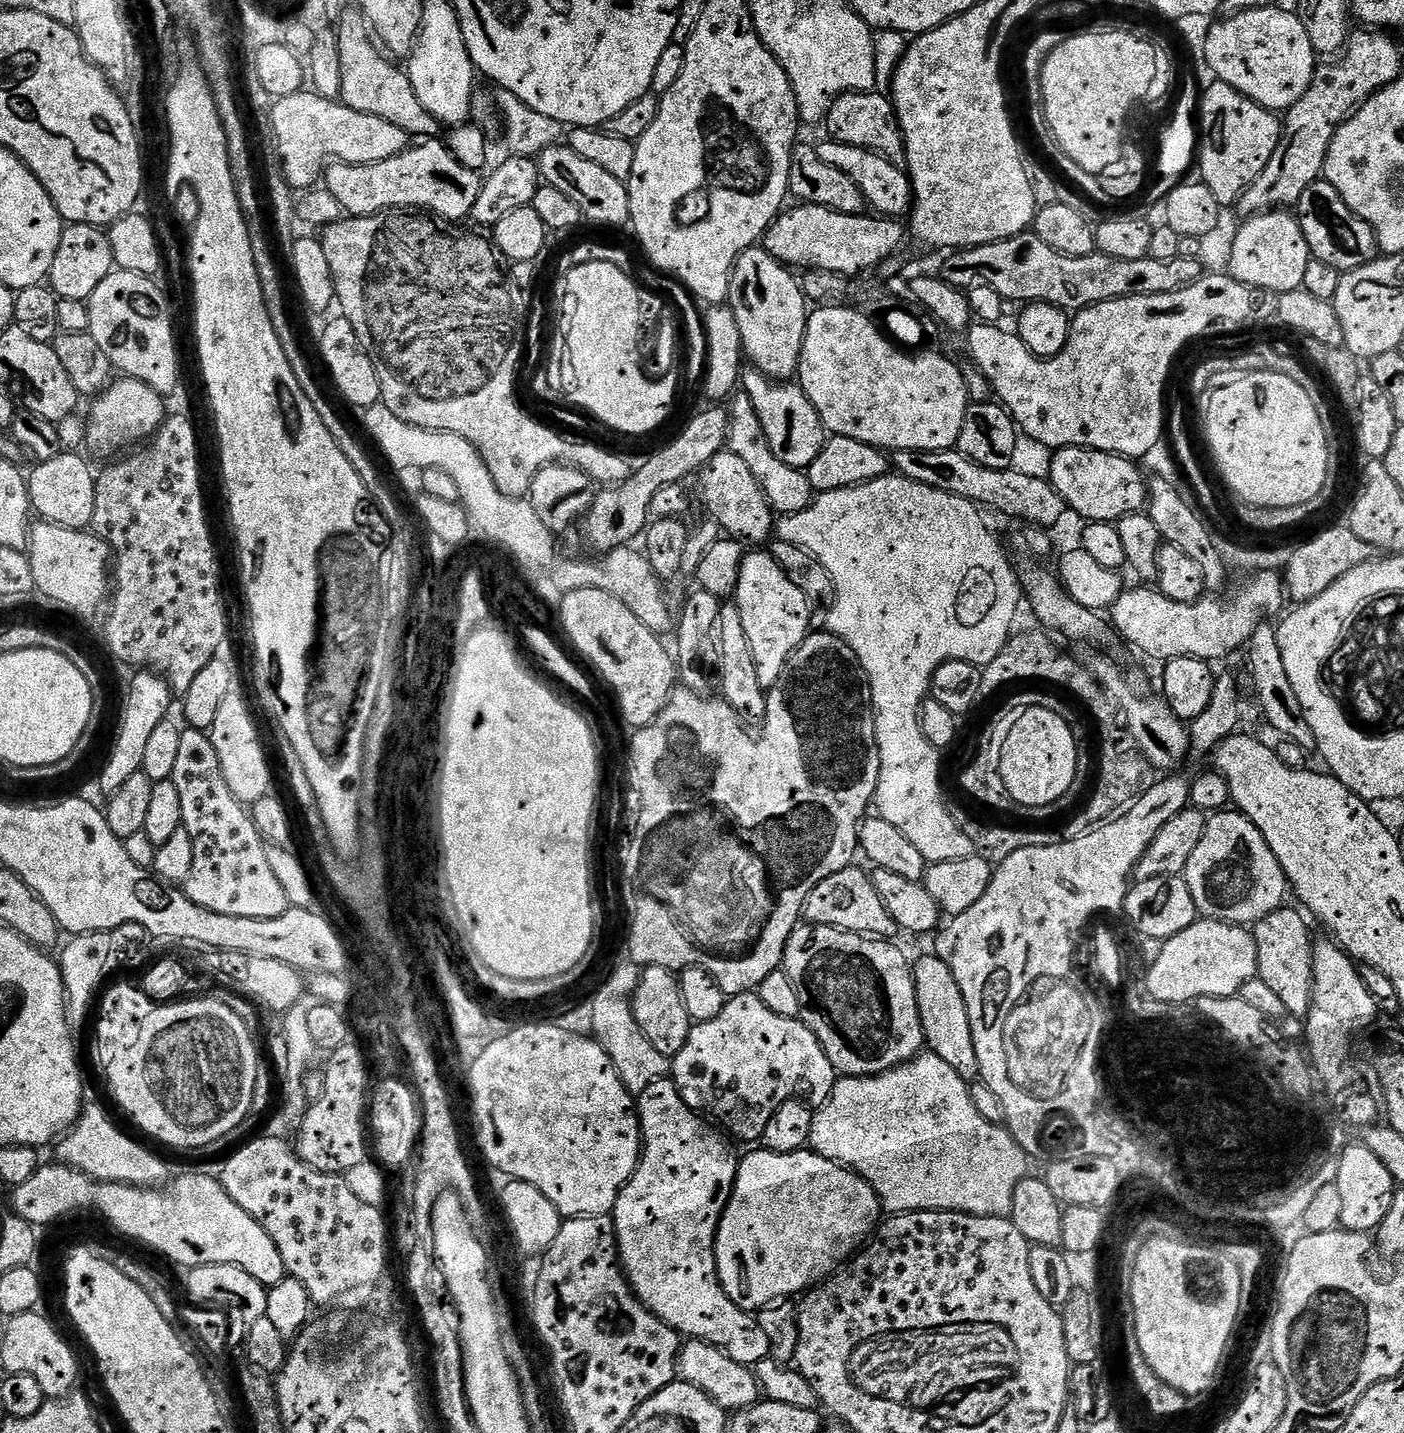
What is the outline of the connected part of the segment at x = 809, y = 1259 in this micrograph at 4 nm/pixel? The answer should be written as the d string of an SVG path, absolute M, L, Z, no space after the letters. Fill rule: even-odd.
M811 1150L790 1154L759 1151L737 1163L732 1197L716 1231L720 1285L739 1308L753 1314L767 1309L773 1302L799 1297L827 1280L864 1247L882 1220L878 1194L852 1169L830 1162Z

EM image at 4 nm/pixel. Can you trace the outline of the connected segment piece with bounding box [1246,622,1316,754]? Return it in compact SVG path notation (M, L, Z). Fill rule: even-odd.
M1259 623L1252 637L1248 639L1248 676L1252 679L1252 688L1256 691L1256 700L1260 703L1260 712L1264 720L1277 732L1277 737L1292 740L1309 754L1316 752L1314 730L1310 730L1310 722L1306 722L1306 714L1302 714L1302 706L1294 695L1294 686L1290 686L1290 678L1286 675L1286 666L1282 666L1282 650L1278 650L1276 629L1271 623Z

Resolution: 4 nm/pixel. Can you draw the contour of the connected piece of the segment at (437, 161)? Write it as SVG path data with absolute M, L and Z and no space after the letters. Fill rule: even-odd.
M428 138L417 146L409 146L401 156L386 158L373 164L342 164L332 162L327 165L322 176L322 184L330 194L338 200L338 206L349 217L379 216L389 210L424 210L429 208L433 217L444 220L468 220L474 210L474 202L478 202L478 194L482 183L480 172L470 170L456 161L453 149L448 148L436 138Z

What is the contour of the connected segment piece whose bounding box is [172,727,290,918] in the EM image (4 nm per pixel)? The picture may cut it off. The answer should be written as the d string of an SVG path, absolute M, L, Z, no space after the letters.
M190 727L183 729L182 738L178 742L178 758L174 762L172 781L175 788L178 789L182 801L182 827L186 830L186 834L190 834L190 843L194 845L194 866L190 866L190 878L186 878L186 882L182 885L182 890L188 895L190 902L194 902L206 910L214 910L218 914L230 914L238 918L278 918L281 914L287 912L290 905L286 898L286 890L282 890L278 878L274 878L274 874L270 870L270 862L266 862L266 854L268 853L266 841L256 828L249 809L239 800L236 800L234 794L230 794L230 786L226 786L226 778L222 778L222 765L218 763L218 750L214 750L214 742L207 731Z

